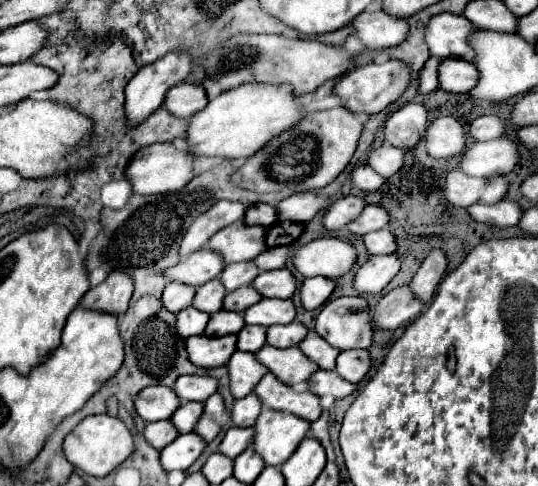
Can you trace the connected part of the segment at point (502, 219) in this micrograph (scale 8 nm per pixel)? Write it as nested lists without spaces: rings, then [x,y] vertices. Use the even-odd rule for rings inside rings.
[[[501,199],[493,205],[471,205],[471,209],[465,209],[473,221],[477,223],[487,223],[493,227],[513,227],[521,219],[521,209],[517,203],[509,199]]]

